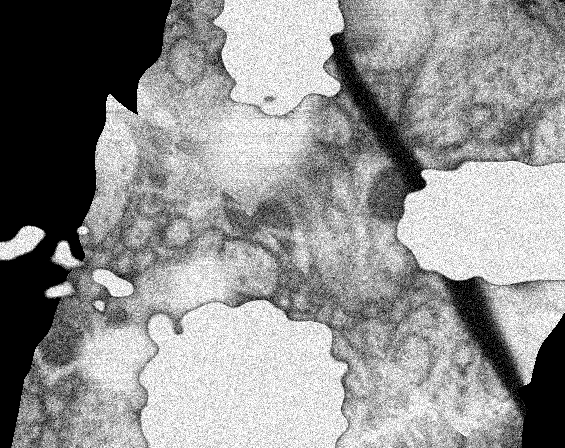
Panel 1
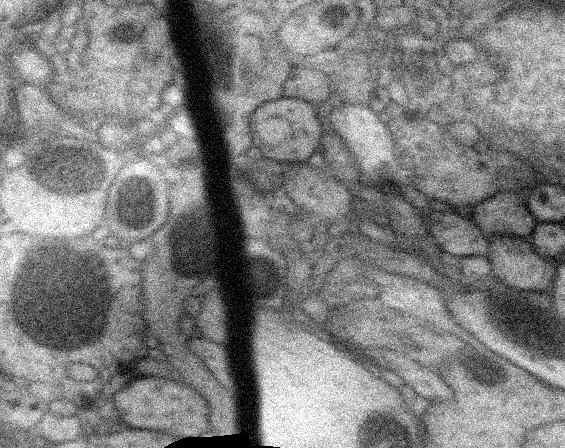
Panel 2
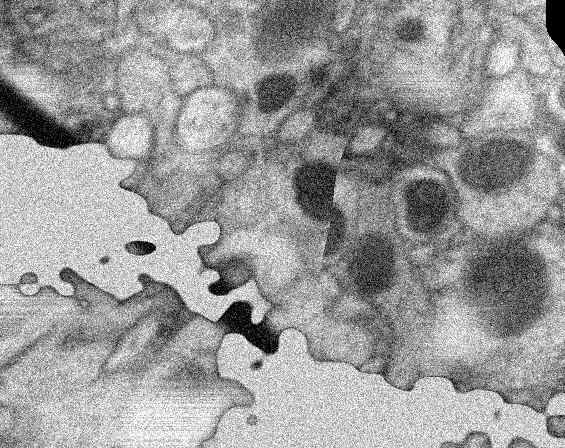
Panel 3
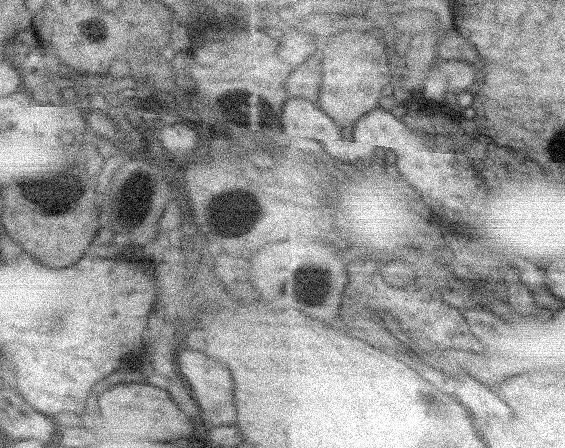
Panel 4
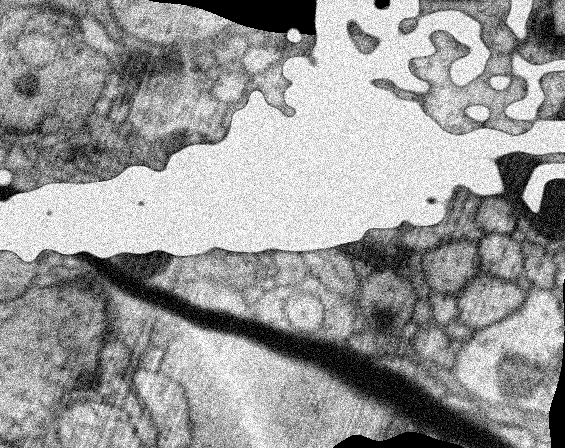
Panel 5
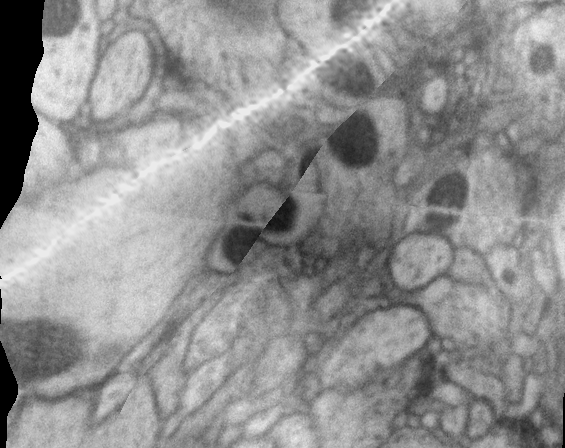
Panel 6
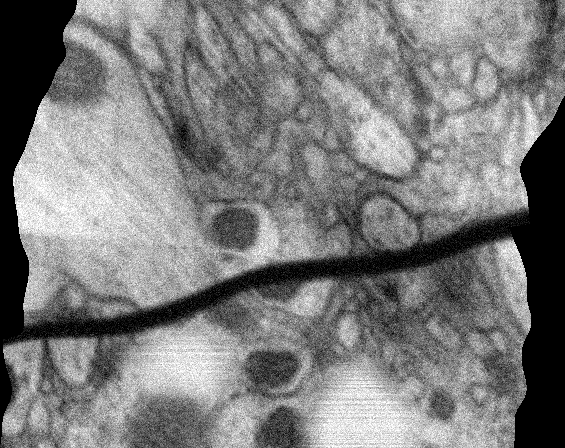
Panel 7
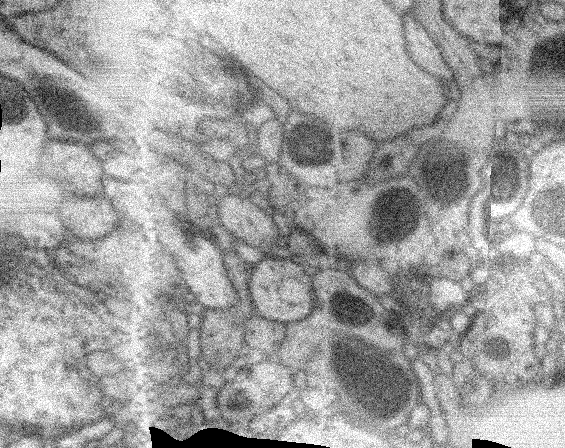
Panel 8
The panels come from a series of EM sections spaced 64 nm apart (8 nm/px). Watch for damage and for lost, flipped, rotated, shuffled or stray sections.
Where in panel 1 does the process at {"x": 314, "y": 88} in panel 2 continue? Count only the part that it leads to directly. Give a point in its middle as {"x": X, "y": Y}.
{"x": 205, "y": 252}

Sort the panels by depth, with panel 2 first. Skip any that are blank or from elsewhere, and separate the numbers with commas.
2, 8, 3, 7, 6, 4, 5, 1

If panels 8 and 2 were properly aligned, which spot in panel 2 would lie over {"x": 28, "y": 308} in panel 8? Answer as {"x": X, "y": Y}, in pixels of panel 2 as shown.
{"x": 558, "y": 124}

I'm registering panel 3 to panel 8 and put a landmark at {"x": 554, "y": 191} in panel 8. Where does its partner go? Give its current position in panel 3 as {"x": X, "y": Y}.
{"x": 483, "y": 183}

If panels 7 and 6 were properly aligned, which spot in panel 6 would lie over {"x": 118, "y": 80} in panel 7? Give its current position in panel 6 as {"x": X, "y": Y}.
{"x": 101, "y": 353}

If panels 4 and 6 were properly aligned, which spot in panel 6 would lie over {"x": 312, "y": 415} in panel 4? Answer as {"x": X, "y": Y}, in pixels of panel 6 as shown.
{"x": 111, "y": 227}

